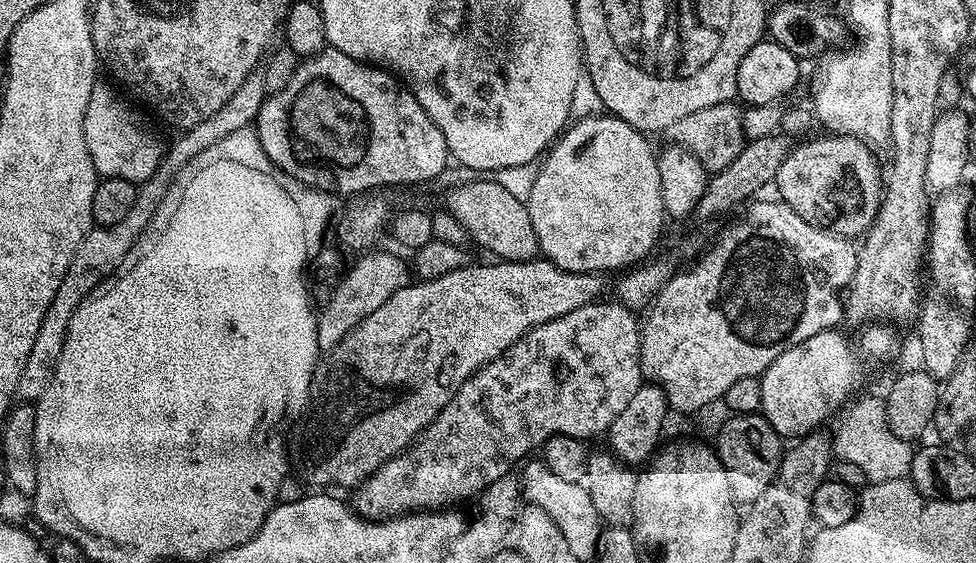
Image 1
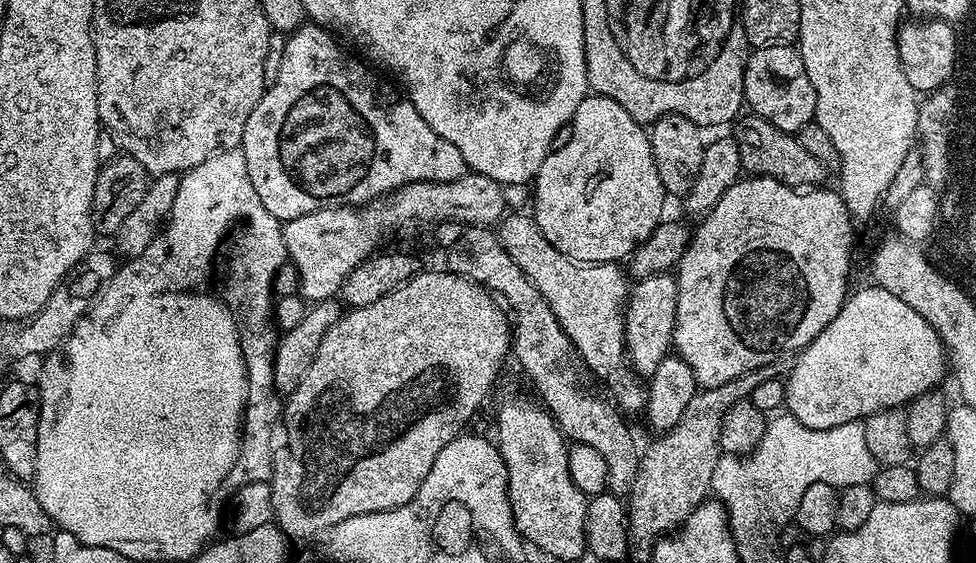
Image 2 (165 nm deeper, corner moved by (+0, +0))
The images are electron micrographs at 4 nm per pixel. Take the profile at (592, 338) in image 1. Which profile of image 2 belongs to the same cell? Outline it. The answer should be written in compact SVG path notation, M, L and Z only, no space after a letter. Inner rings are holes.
M663 272L635 281L631 285L628 303L624 309L624 347L637 376L651 378L654 370L658 370L658 362L662 362L670 354L677 306L678 286L675 275Z

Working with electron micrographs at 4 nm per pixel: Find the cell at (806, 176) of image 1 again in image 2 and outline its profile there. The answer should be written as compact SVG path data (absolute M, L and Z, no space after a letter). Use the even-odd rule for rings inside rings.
M755 114L746 116L735 125L737 128L736 132L734 131L734 139L740 145L740 166L745 173L772 176L783 184L791 184L793 188L798 189L816 186L823 181L820 179L826 172L820 160L808 153L793 133L778 130L778 126L766 122Z

